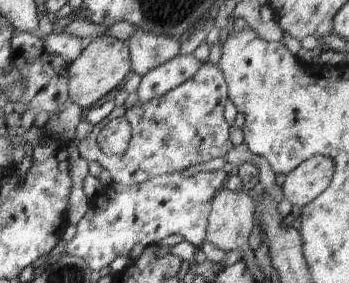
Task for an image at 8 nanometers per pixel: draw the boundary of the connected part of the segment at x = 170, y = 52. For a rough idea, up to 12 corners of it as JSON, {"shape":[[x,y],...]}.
{"shape":[[136,28],[127,42],[141,77],[180,54],[181,40]]}

